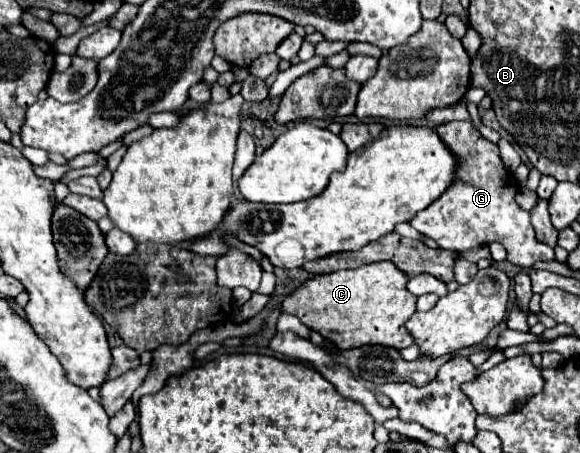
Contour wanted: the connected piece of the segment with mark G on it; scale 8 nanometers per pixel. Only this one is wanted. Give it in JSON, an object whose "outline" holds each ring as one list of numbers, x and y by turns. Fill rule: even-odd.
{"outline":[[471,121,443,123,437,127,437,133,461,163,459,181,455,183,457,187,449,187,449,191,445,191,437,203,419,211,411,219,411,225,419,233,431,237,441,249,461,253,477,245,499,241,507,249,507,261,523,269,531,269,537,261,553,261,553,247,537,241,529,213,521,211,521,207,515,203,519,183,505,171,497,145,485,139]]}

